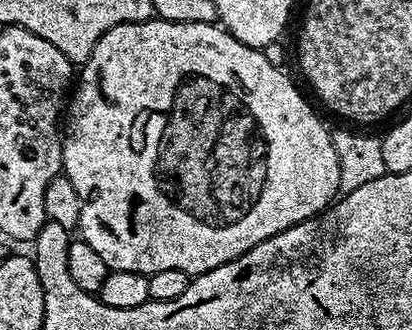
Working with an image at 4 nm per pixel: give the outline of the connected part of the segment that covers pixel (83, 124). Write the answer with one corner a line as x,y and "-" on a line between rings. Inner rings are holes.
153,19
119,25
98,39
90,59
83,62
81,69
84,70
81,73
79,70
66,109
62,173
70,179
70,183
74,183
74,191
78,191
78,199
82,199
79,240
90,243
110,271
117,269
147,274
186,271
189,275
209,273
214,271
214,267
222,267
222,263
238,259
258,243
323,213
337,200
340,193
338,155
334,151
329,126
320,122
319,115
308,106
307,99
300,94
299,87
287,77
284,69
274,67
274,63
270,63
261,50
243,45
219,24
174,23

